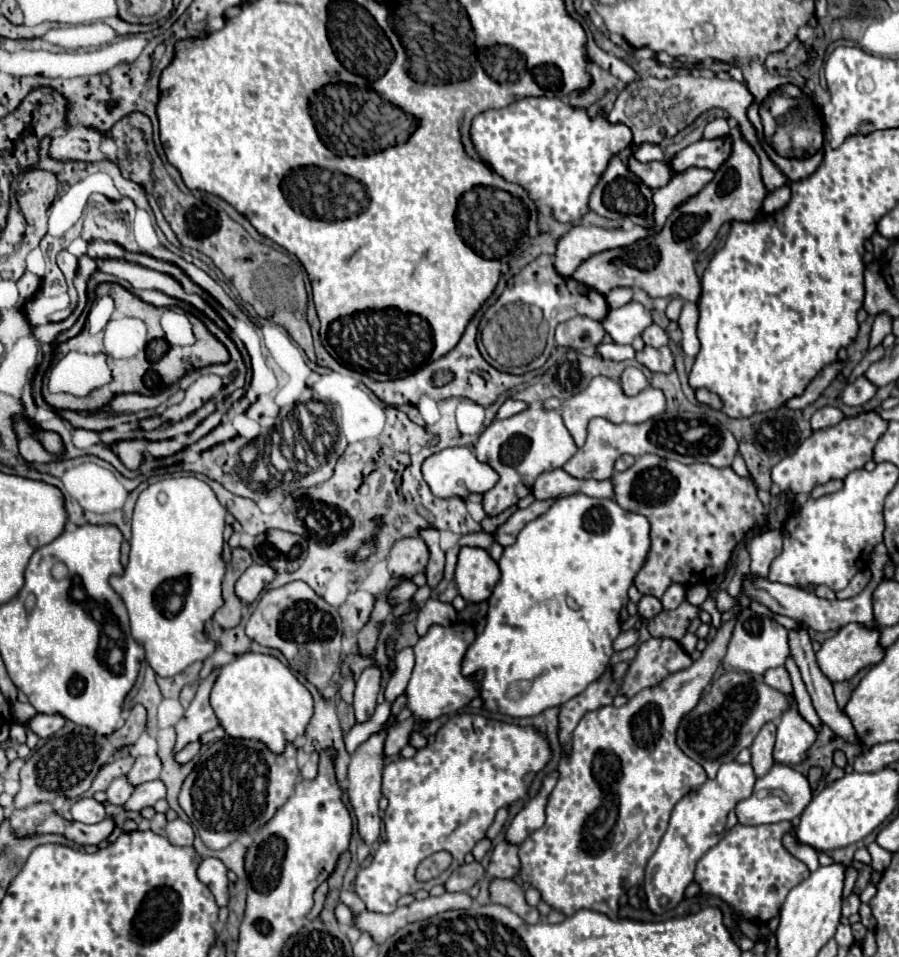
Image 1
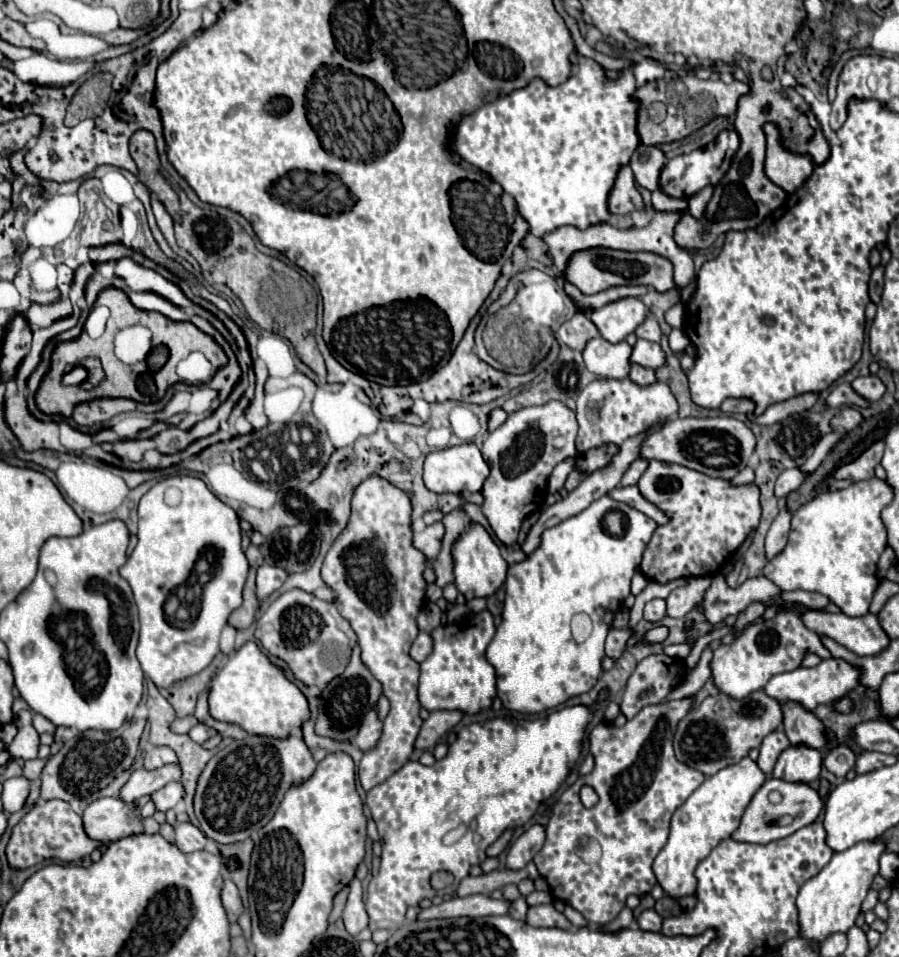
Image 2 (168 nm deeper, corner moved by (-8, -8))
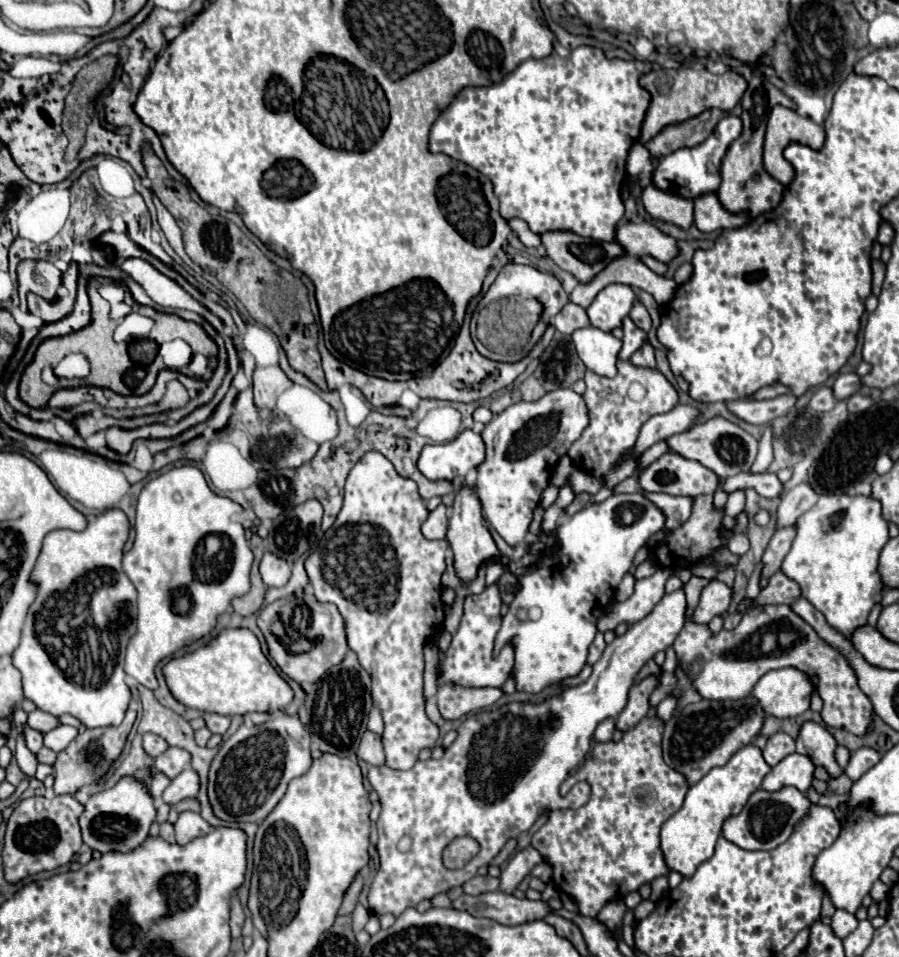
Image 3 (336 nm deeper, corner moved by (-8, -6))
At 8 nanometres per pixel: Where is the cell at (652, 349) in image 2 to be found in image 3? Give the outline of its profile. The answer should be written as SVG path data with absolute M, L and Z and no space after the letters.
M630 317L624 319L622 331L624 331L624 337L622 337L622 349L620 349L618 357L620 357L622 361L626 361L626 359L630 359L630 355L632 355L634 351L638 351L638 349L642 347L642 343L646 341L646 333L640 331L640 329L632 323Z

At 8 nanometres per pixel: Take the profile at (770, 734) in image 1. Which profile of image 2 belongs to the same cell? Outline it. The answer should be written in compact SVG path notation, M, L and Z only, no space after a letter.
M772 731L770 735L764 737L764 741L762 741L762 745L760 745L760 757L758 757L756 763L758 763L758 767L762 769L762 773L764 773L766 777L772 775L772 769L774 769L774 765L776 765L778 755L780 755L788 745L790 745L790 741L788 741L788 737L786 737L784 731Z

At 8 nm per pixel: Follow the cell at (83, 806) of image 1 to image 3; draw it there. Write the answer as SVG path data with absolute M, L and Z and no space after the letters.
M126 775L114 787L94 793L84 805L84 813L80 815L82 841L90 849L100 853L112 853L112 851L128 853L146 841L154 819L156 819L156 809L146 783Z

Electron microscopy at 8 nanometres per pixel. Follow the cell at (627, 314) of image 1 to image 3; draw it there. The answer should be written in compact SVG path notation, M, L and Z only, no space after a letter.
M608 285L586 309L590 323L602 331L612 331L622 325L622 319L630 313L636 301L634 291L628 285Z

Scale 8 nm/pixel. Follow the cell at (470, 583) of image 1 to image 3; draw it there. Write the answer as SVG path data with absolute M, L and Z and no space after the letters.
M462 485L462 489L456 493L454 505L452 505L452 515L450 515L450 525L448 525L448 535L446 539L450 541L450 547L454 551L454 565L458 571L458 577L462 579L464 585L476 579L478 565L492 555L500 555L490 531L486 529L486 521L482 515L482 503L476 495L476 489L470 485Z

